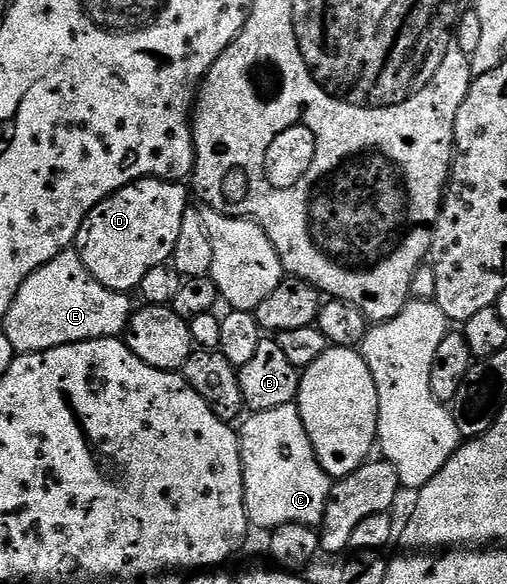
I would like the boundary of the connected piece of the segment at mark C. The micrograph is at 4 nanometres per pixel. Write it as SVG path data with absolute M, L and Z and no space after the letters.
M296 405L258 410L248 417L240 423L239 437L245 511L250 523L266 532L287 524L320 527L325 505L329 502L331 479L327 472L323 472L311 448L307 428L303 428L303 420Z

